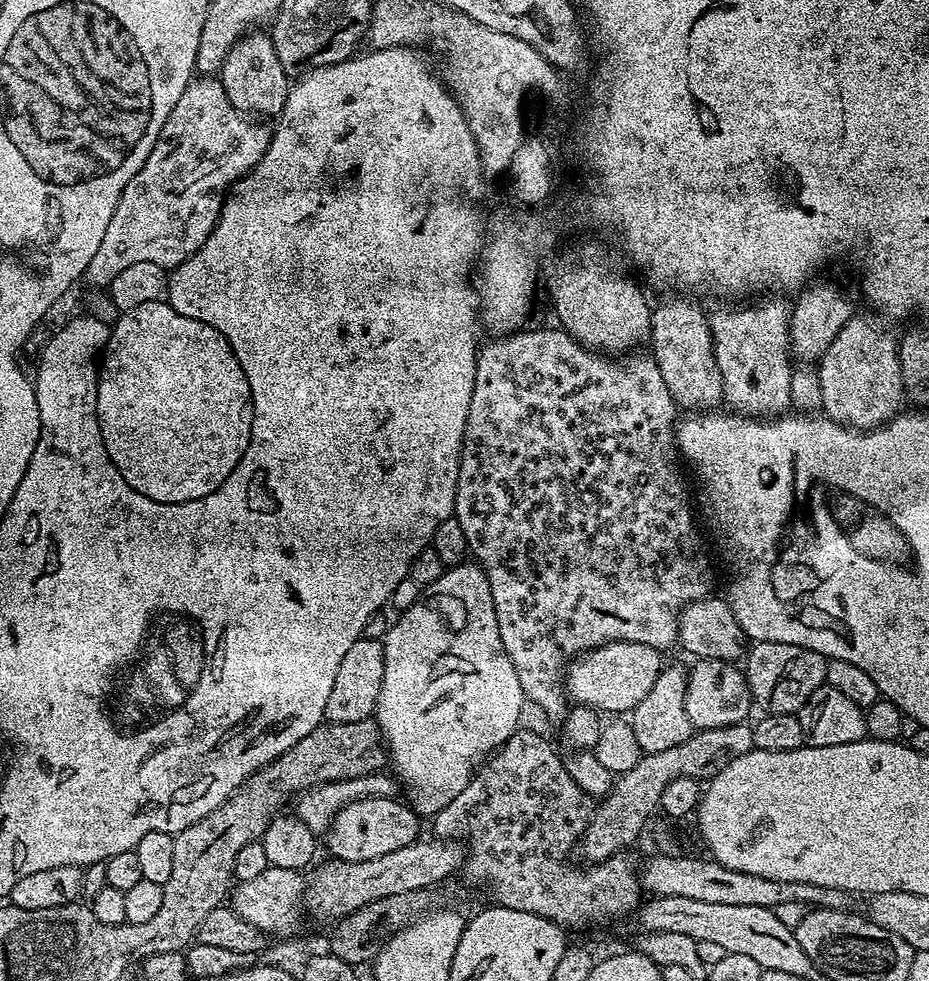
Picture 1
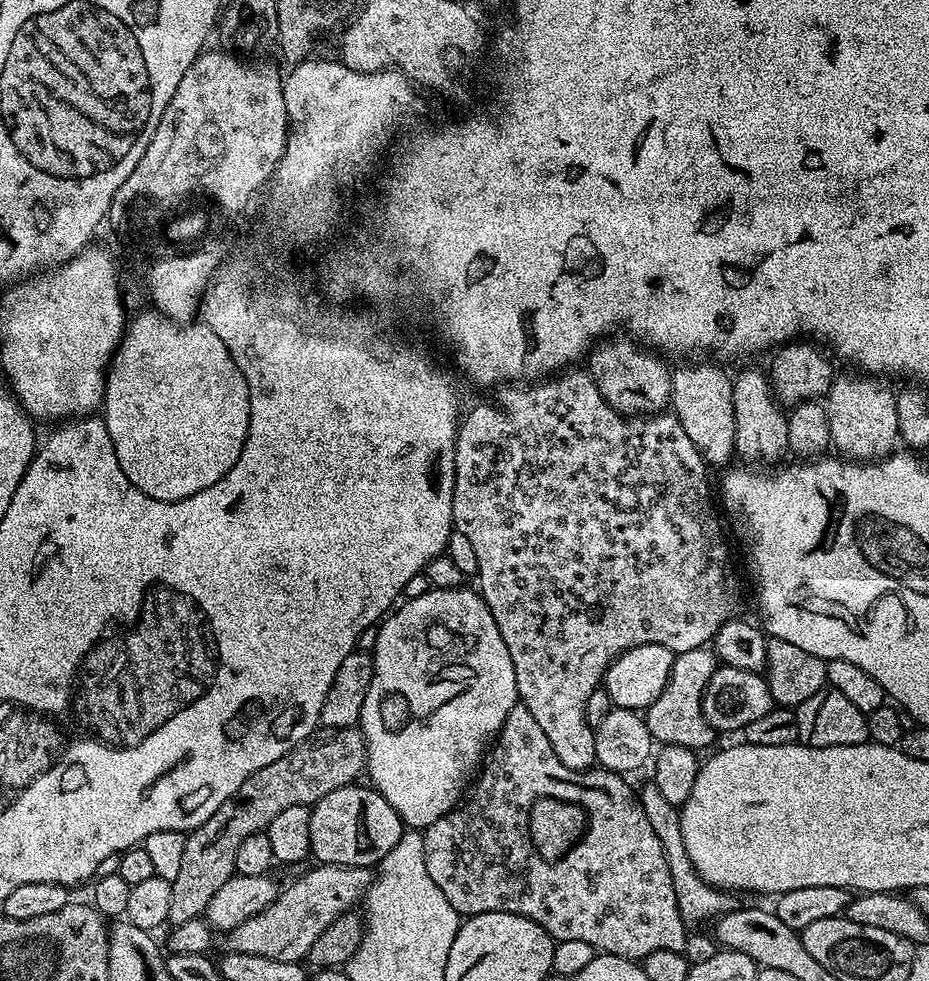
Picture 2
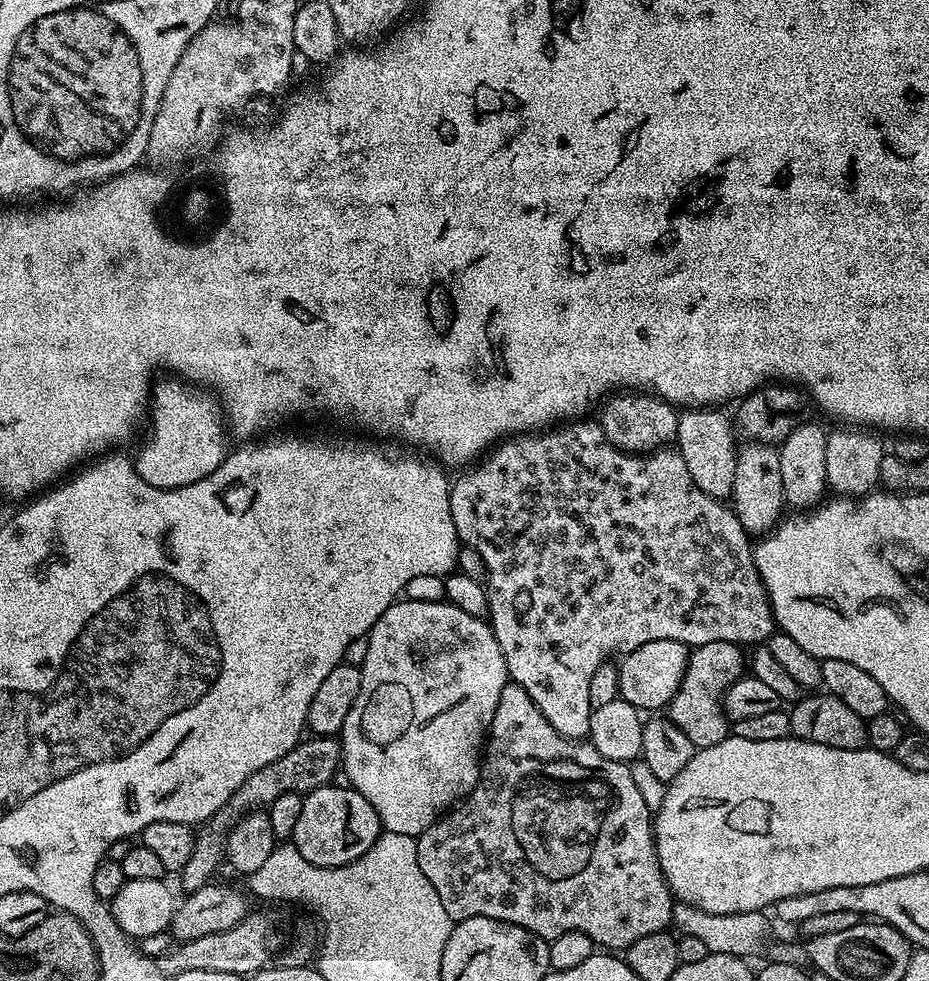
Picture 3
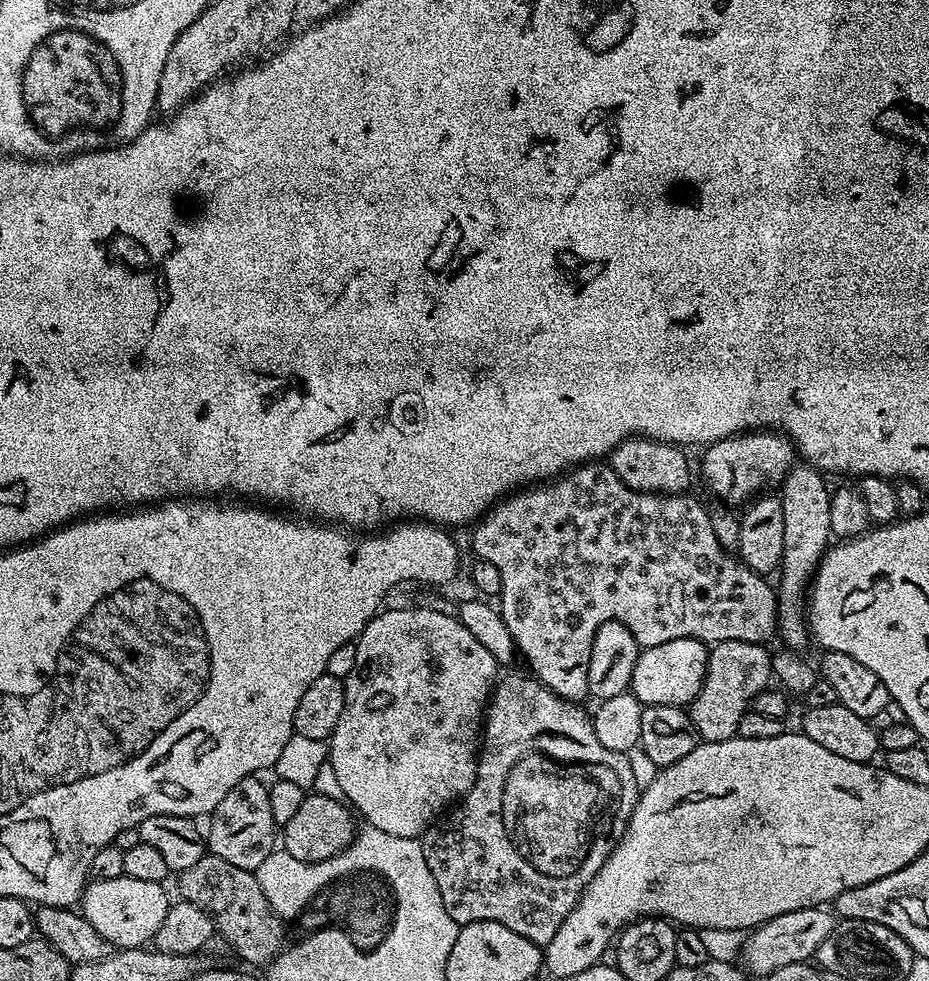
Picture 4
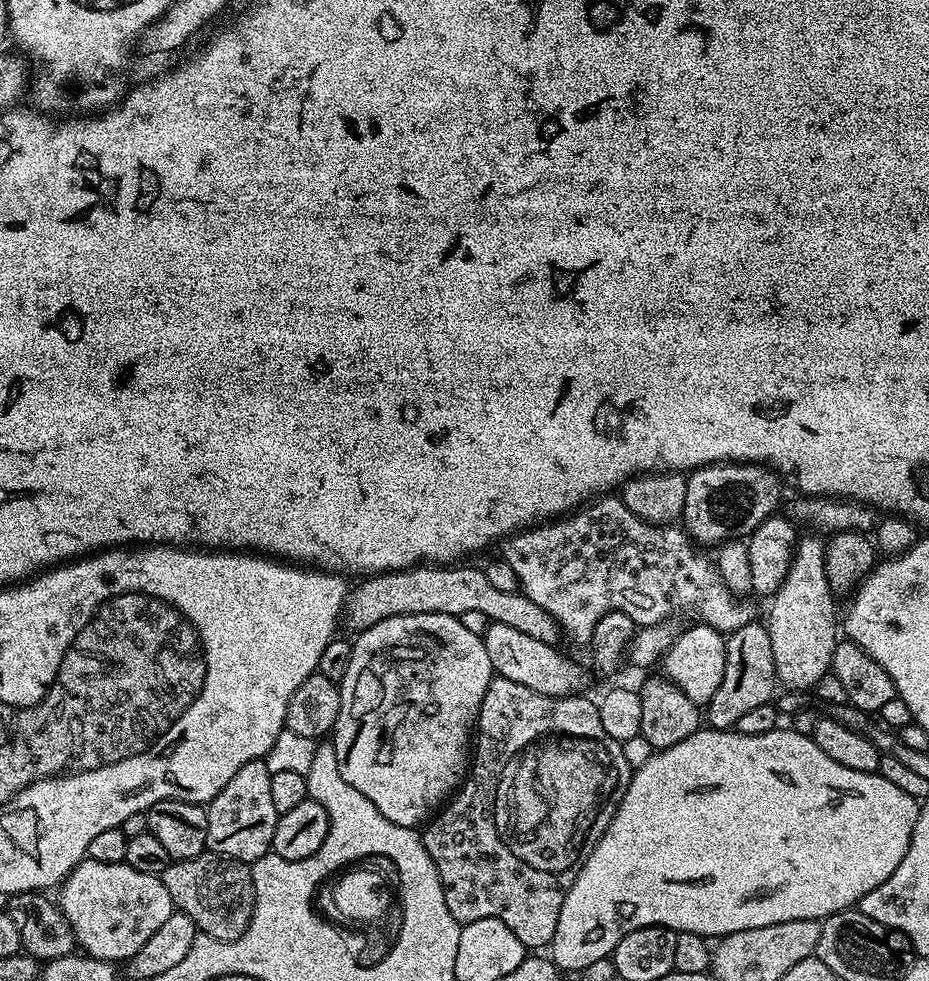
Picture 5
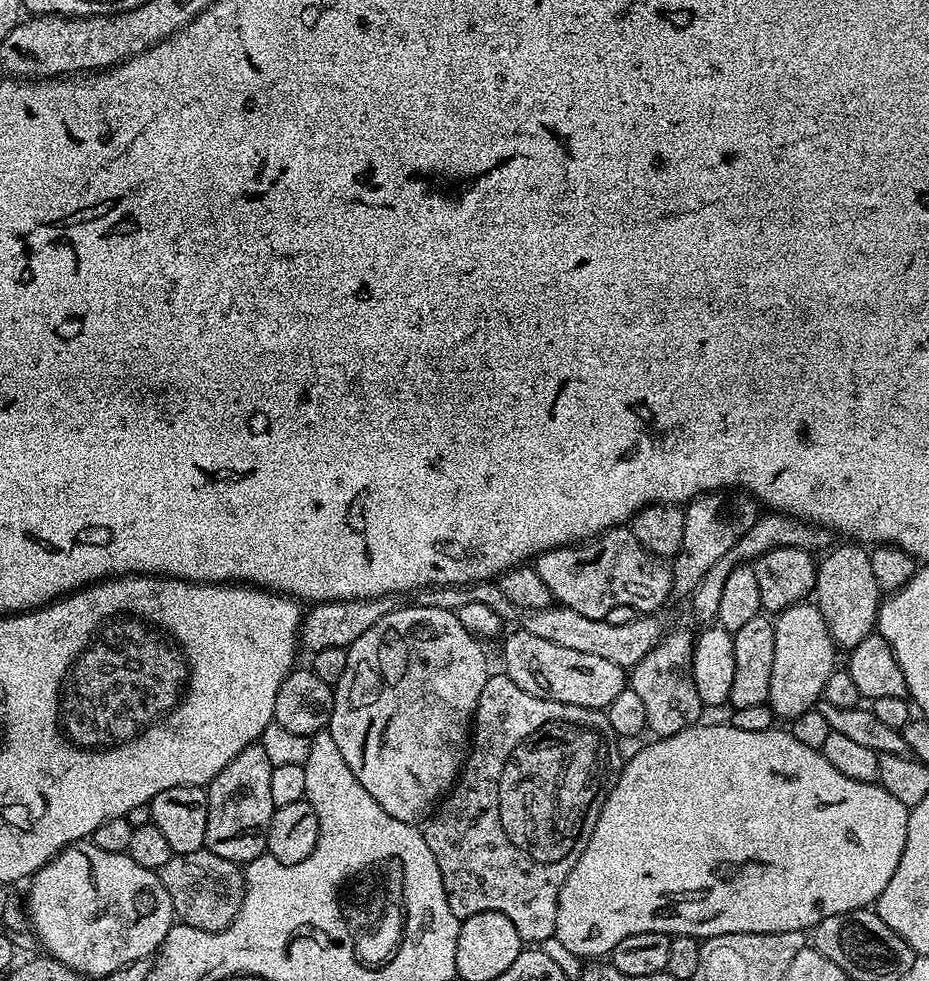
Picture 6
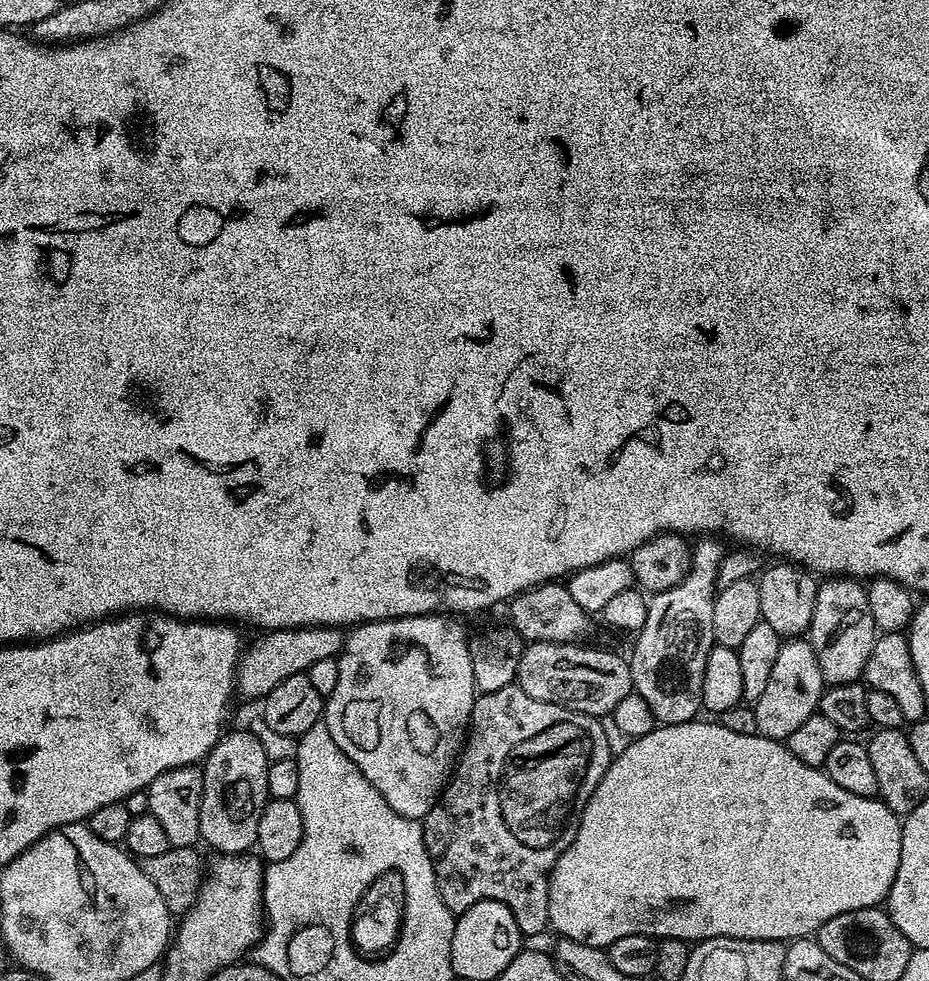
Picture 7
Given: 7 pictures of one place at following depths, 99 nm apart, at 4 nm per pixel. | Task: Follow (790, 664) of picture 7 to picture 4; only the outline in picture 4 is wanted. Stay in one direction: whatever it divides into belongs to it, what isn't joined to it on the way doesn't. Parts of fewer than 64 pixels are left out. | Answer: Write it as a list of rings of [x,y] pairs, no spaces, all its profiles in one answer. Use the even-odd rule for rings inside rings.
[[[797,462],[786,474],[784,483],[778,489],[780,505],[782,506],[782,519],[785,524],[784,549],[780,559],[778,577],[780,584],[776,588],[776,623],[778,625],[779,639],[784,639],[783,647],[788,650],[804,650],[810,644],[810,629],[806,619],[806,601],[810,595],[810,585],[816,575],[816,569],[820,566],[820,561],[824,559],[825,552],[830,547],[833,539],[830,530],[830,487],[826,481],[825,473],[820,469],[812,467],[807,462]]]

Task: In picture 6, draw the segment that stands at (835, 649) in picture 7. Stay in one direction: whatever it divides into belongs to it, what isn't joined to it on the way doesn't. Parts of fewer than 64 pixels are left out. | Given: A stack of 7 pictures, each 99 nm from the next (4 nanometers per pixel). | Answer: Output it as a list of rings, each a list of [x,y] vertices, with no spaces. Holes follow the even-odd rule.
[[[844,542],[841,548],[839,546],[833,547],[823,557],[825,560],[823,561],[821,559],[816,566],[814,603],[820,609],[822,618],[826,622],[826,626],[832,635],[832,641],[844,650],[850,650],[854,646],[858,646],[858,642],[862,642],[862,638],[871,636],[874,632],[876,613],[878,611],[878,605],[882,600],[882,591],[878,582],[875,581],[869,553],[869,549],[861,546],[859,543]]]

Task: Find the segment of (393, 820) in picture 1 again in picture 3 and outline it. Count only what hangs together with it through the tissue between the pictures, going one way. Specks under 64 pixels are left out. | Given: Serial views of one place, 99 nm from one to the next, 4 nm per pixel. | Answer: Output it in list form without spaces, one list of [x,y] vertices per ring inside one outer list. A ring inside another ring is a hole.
[[[324,784],[304,796],[302,818],[298,818],[296,833],[290,838],[291,847],[296,848],[306,862],[319,868],[346,866],[362,858],[362,854],[366,854],[382,834],[378,810],[374,810],[356,788],[339,788],[337,784]]]

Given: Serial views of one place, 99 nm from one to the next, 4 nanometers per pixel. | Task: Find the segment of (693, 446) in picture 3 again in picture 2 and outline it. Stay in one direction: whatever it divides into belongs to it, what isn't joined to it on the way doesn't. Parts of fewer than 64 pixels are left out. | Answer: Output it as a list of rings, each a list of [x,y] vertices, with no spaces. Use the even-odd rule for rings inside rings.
[[[688,362],[685,368],[675,369],[672,372],[672,398],[670,401],[671,411],[678,418],[678,422],[682,426],[682,430],[686,430],[687,436],[690,438],[690,442],[694,442],[694,446],[700,451],[700,457],[704,459],[705,465],[713,466],[712,464],[724,464],[728,466],[733,463],[736,456],[736,423],[734,422],[734,394],[732,393],[732,380],[730,376],[727,376],[722,369],[716,364],[692,364],[696,362]]]

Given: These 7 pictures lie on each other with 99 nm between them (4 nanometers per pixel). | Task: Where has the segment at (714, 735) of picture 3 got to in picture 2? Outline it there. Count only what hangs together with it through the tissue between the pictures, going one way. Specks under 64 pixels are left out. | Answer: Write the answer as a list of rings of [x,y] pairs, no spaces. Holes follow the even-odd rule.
[[[705,646],[675,653],[670,678],[662,694],[658,694],[658,698],[654,698],[654,702],[646,710],[649,732],[657,745],[673,744],[674,746],[686,746],[693,750],[713,747],[711,744],[714,730],[710,722],[706,722],[702,702],[706,686],[712,675],[716,673],[717,667],[716,653],[711,647]]]

